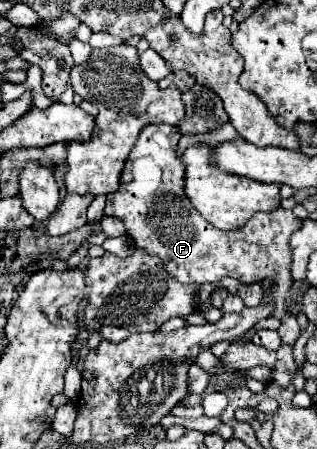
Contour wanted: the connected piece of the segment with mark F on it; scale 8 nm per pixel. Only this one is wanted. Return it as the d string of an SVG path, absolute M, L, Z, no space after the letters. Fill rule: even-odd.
M147 125L139 133L121 171L119 191L109 193L107 197L105 215L121 219L133 245L159 257L165 271L169 271L169 277L183 285L219 283L223 277L233 277L239 283L249 285L259 283L265 277L275 277L275 287L271 291L275 299L273 315L283 321L279 327L281 341L293 347L301 335L301 327L297 319L287 313L287 297L293 283L289 273L289 237L301 229L301 219L297 219L293 211L279 207L273 213L257 213L241 231L219 231L209 225L209 221L195 213L197 209L193 209L185 197L185 163L177 155L179 137L179 131L171 125ZM161 137L165 137L169 145L161 145Z

